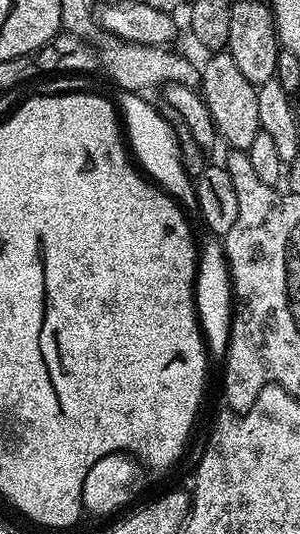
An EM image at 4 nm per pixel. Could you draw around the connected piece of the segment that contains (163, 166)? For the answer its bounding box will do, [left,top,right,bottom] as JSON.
[117,92,199,213]

